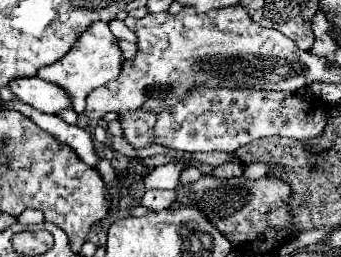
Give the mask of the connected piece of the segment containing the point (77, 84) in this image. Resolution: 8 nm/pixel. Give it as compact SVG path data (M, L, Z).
M99 21L99 23L93 23L93 27L89 27L79 37L79 41L73 45L73 49L65 57L61 57L59 61L55 61L51 65L41 67L37 75L39 75L39 79L43 79L47 83L53 83L53 85L65 89L71 97L73 109L77 113L83 113L85 111L85 97L93 89L107 85L111 79L117 79L121 61L123 61L123 53L119 51L119 47L115 47L115 37L109 31L109 25Z

